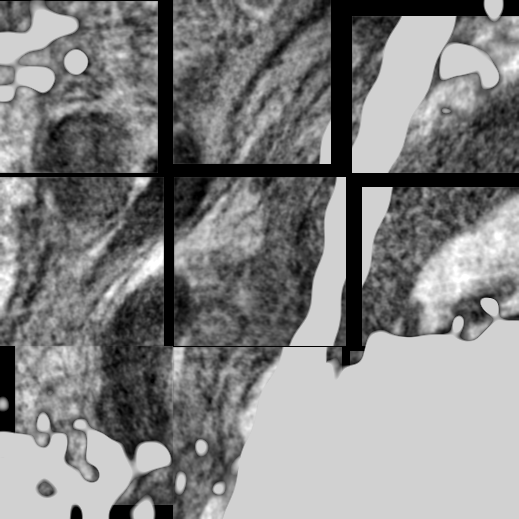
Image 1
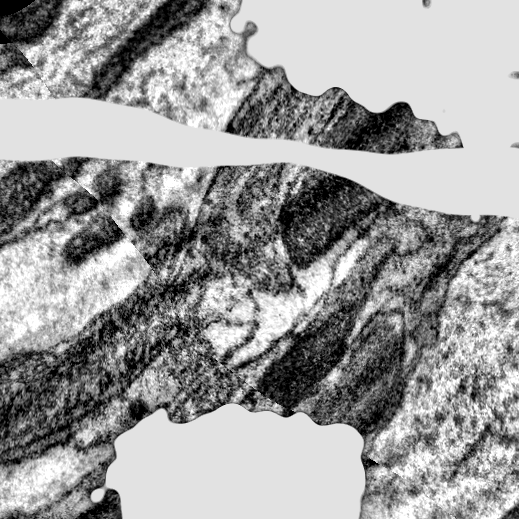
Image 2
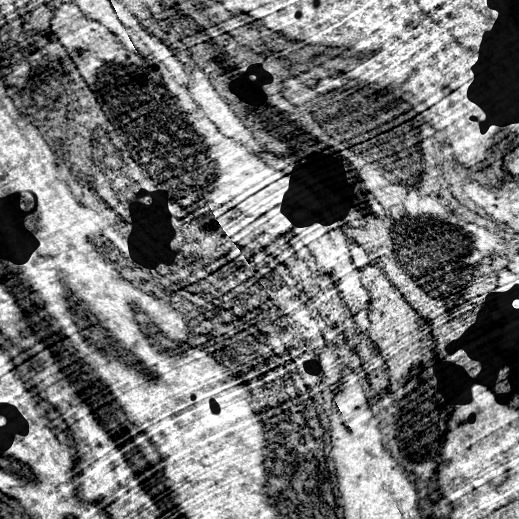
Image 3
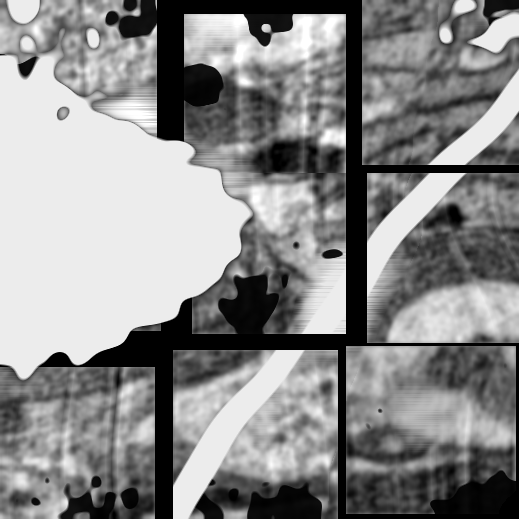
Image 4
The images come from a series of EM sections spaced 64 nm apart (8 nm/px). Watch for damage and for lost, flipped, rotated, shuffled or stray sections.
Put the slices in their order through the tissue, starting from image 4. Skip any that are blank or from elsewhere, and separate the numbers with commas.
4, 2, 1, 3

